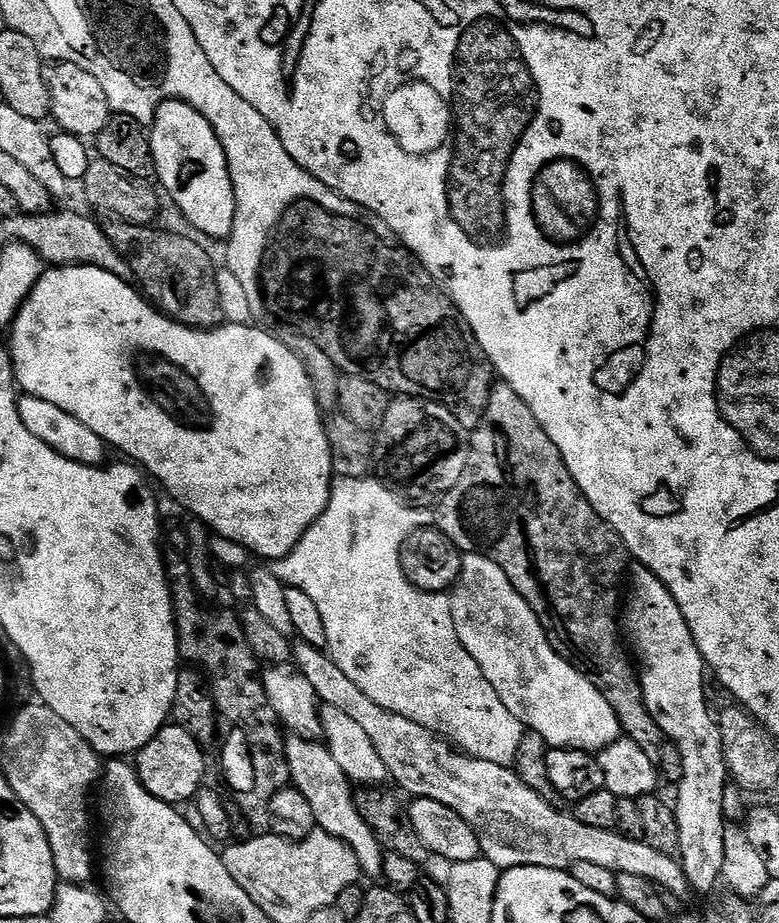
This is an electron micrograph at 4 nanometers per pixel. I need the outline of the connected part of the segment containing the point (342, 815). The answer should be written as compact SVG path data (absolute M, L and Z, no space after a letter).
M289 735L284 741L284 749L291 783L314 809L317 829L329 832L334 838L346 842L350 850L354 850L361 873L365 877L379 877L384 871L384 852L370 826L366 826L362 814L358 814L354 785L346 778L346 774L342 774L342 766L338 766L338 761L334 754L330 754L327 744L320 740L307 740L301 736Z

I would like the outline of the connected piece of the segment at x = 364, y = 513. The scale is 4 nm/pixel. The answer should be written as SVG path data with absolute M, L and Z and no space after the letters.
M375 478L337 479L332 485L331 494L328 495L326 510L316 519L314 526L310 526L310 530L306 530L306 534L301 538L296 550L271 565L272 573L287 587L302 590L306 594L310 594L310 598L314 598L314 606L318 606L318 612L322 614L322 620L326 625L328 655L332 657L338 670L342 670L342 674L346 674L346 678L350 678L350 682L354 682L354 686L358 686L358 690L362 690L362 694L366 694L366 698L370 698L370 702L378 702L378 706L382 706L394 714L402 714L402 718L410 718L410 722L418 722L418 726L426 726L437 736L451 742L460 751L467 752L469 756L505 766L515 765L518 742L522 742L526 729L523 724L518 722L518 718L514 718L514 714L510 714L510 710L506 710L506 706L502 706L502 698L498 698L498 690L494 690L494 686L490 686L490 682L486 682L486 674L482 674L482 666L478 666L478 662L474 662L474 658L470 658L466 646L462 646L462 642L458 638L458 630L454 630L451 599L443 592L418 590L406 578L400 561L400 545L408 534L416 529L418 524L413 514L406 510L398 510L399 506L400 504L396 505L396 503L390 502L389 496L382 494L382 489L379 488Z

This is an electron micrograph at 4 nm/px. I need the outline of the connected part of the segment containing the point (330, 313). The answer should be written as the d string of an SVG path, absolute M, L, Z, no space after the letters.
M298 200L285 210L284 216L277 224L269 243L268 252L264 256L264 269L260 271L260 283L264 290L267 311L281 316L285 325L295 328L306 338L313 340L326 354L330 354L330 358L336 363L343 375L366 378L366 382L374 382L374 386L378 386L383 392L395 394L397 397L421 396L425 400L433 400L448 408L462 422L464 428L475 430L480 427L480 420L485 414L485 408L492 393L494 369L490 358L482 350L474 330L470 330L466 318L460 313L460 309L452 303L452 299L437 284L436 279L424 269L419 260L407 248L395 247L391 248L390 245L383 244L379 234L371 232L360 220L351 220L345 216L330 214L330 210L318 206L313 200Z

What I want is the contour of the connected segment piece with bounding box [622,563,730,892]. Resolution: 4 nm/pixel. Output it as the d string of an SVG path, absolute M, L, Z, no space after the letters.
M638 563L631 565L630 579L626 584L622 628L634 656L636 651L646 706L654 722L658 722L665 737L676 744L684 759L685 776L675 789L674 803L678 834L686 845L682 860L690 866L691 887L708 892L716 882L718 884L723 874L724 787L729 787L730 777L724 761L720 725L704 697L706 665L690 634L690 626L686 626L686 618L682 618L682 610L678 610L678 602L674 602L674 594L670 594L670 590L666 590L663 582L646 566Z

